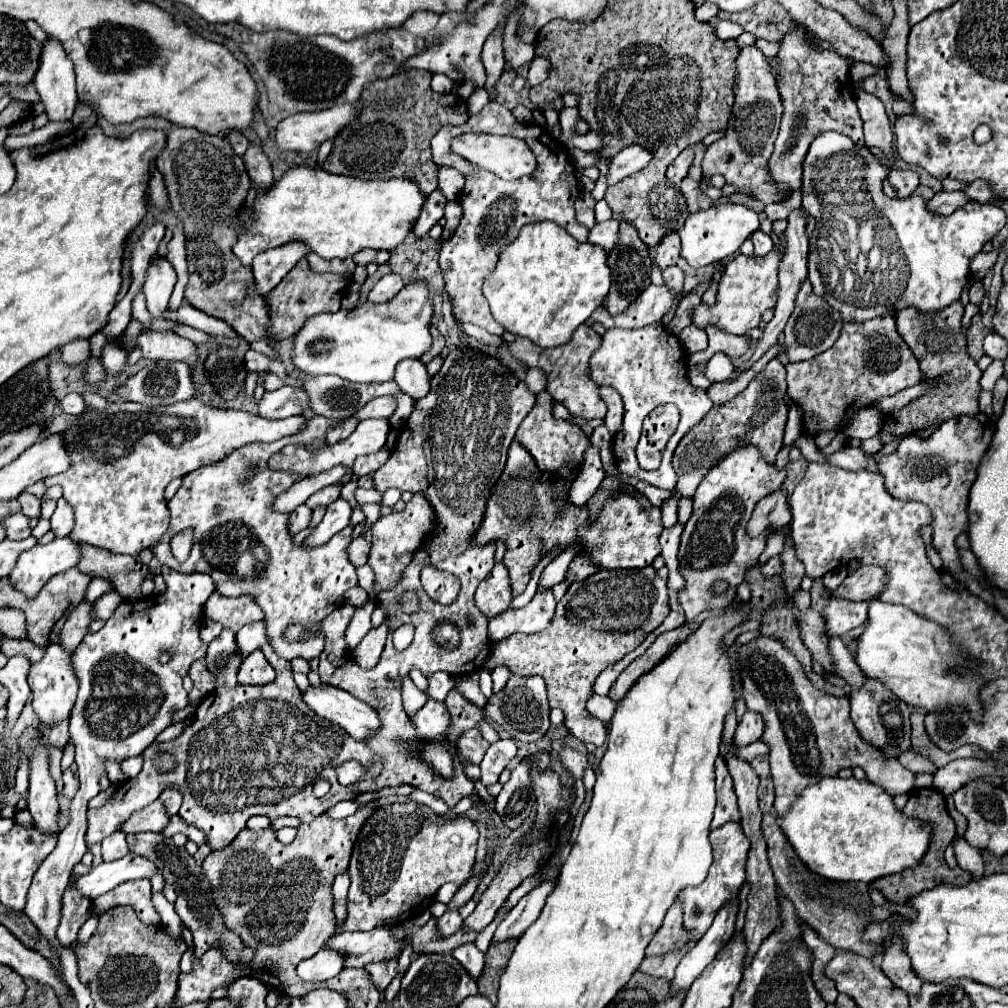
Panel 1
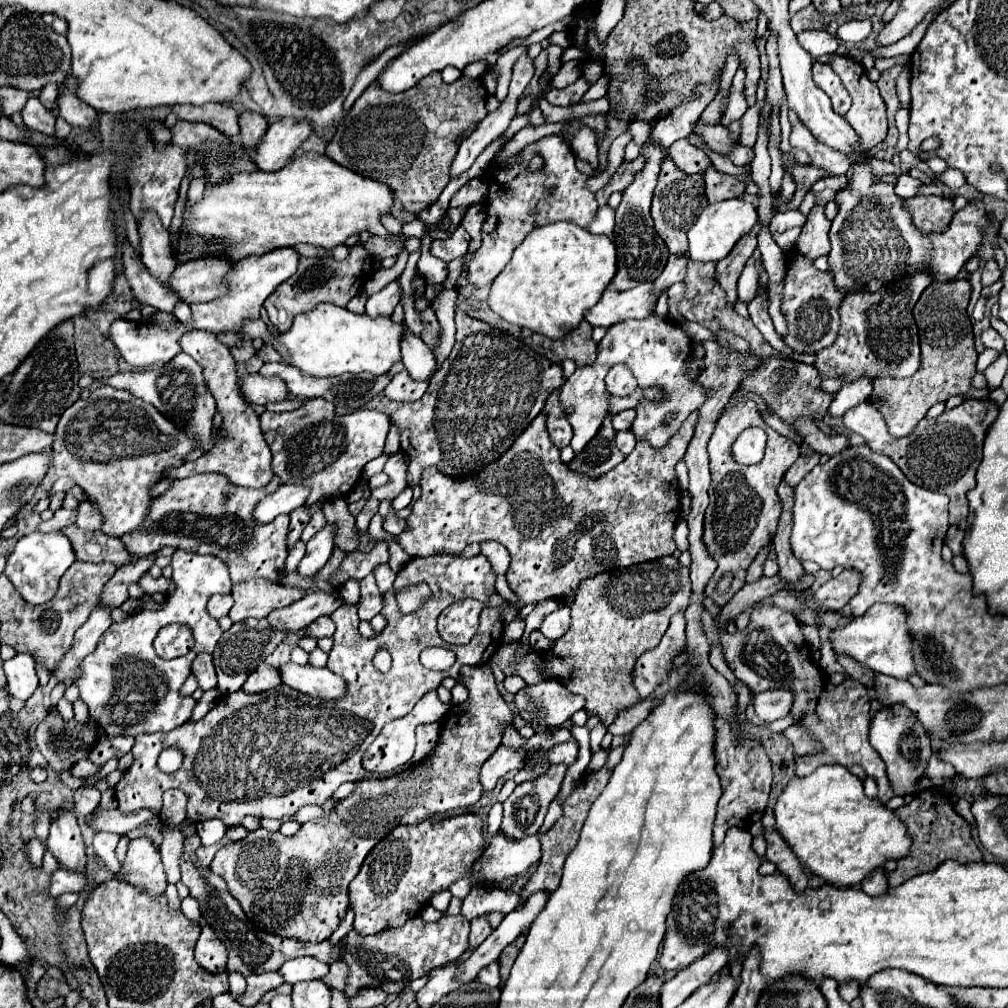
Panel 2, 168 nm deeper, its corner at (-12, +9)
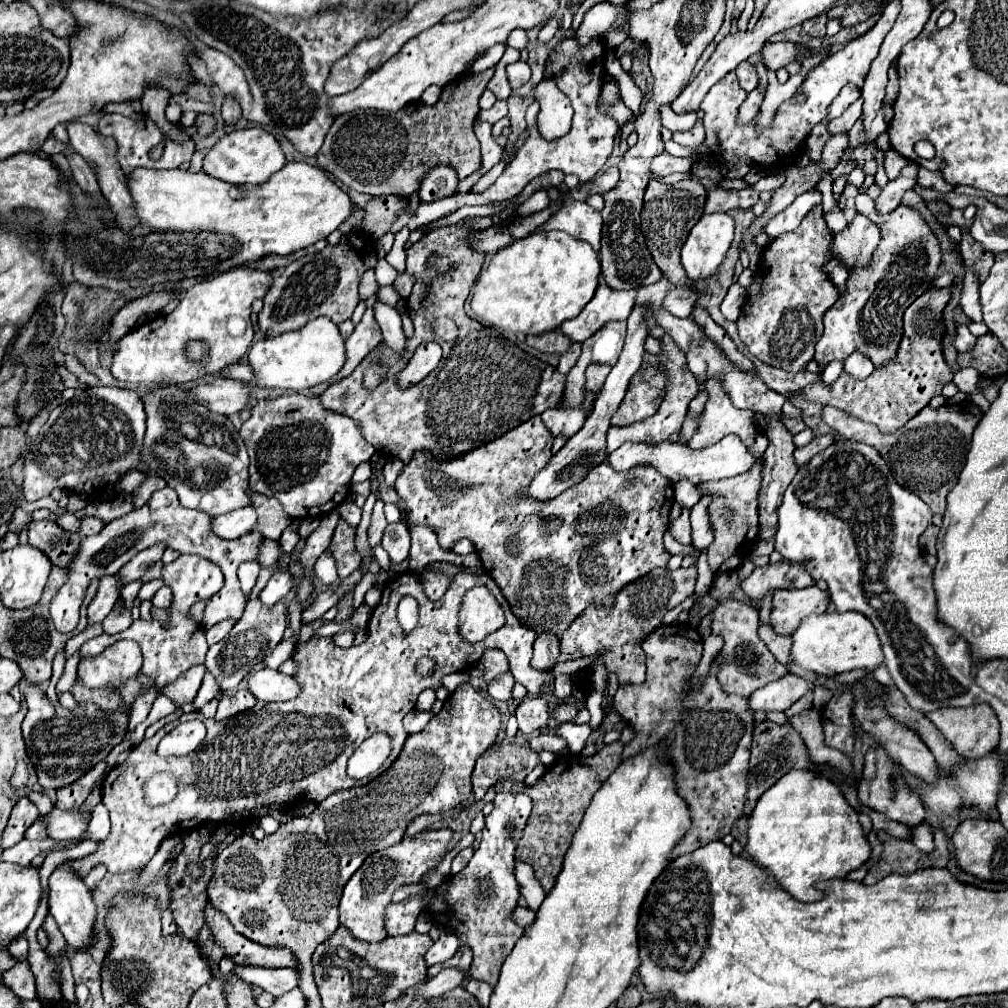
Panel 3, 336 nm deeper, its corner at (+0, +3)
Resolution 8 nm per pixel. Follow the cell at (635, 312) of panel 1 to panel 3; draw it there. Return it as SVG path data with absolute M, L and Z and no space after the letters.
M605 283L597 287L593 299L583 307L583 311L575 317L575 319L569 319L565 321L559 329L571 339L571 341L579 341L583 343L585 339L589 339L591 335L595 335L605 323L609 321L625 321L635 305L635 297L637 297L637 291L631 289L631 291L611 291L611 287L607 287Z

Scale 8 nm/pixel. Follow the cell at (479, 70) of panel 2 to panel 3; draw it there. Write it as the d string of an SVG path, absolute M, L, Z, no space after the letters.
M499 45L499 47L491 47L484 55L477 58L477 60L471 66L470 72L472 74L478 74L485 71L488 68L494 68L499 59L503 57L503 51L505 51L505 45Z

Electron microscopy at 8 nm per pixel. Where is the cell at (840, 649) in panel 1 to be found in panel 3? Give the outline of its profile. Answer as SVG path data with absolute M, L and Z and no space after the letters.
M987 703L971 705L971 707L943 707L939 711L927 713L927 719L953 743L959 755L965 759L981 759L997 749L999 743L999 721L995 711Z

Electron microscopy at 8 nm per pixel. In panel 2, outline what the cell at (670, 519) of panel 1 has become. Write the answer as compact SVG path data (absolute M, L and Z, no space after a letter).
M681 519L675 527L675 543L679 551L687 551L689 549L689 541L687 541L687 523Z

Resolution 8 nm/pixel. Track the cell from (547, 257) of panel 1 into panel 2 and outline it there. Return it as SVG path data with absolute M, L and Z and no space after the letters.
M559 221L525 237L507 267L491 283L487 303L501 319L557 339L583 321L583 313L599 301L615 271L615 245L609 237L591 235L575 223Z

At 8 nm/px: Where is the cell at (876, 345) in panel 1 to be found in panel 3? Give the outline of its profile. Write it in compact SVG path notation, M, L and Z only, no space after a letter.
M867 193L855 197L855 207L879 225L883 239L873 253L869 269L853 271L847 289L823 315L825 331L815 347L815 361L821 369L835 359L845 361L855 351L867 355L879 369L895 359L903 335L903 311L931 287L941 263L939 239L913 207L899 205L895 211L881 215L877 209L871 209L871 197Z

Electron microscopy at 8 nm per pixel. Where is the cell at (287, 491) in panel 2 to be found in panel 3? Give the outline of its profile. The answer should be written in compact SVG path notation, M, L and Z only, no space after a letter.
M253 505L235 509L227 515L219 515L213 519L213 533L223 539L237 539L241 535L251 533L257 525L257 511Z

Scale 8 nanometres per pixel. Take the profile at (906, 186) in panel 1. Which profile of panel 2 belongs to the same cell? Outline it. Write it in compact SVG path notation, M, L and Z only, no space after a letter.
M901 175L897 179L897 183L895 183L895 193L899 197L903 197L903 199L909 199L911 195L917 195L919 187L921 187L921 181L919 179L913 179L911 175Z

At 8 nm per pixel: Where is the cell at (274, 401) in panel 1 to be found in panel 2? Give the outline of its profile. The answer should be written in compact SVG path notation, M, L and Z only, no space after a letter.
M259 373L239 379L239 391L249 405L265 405L269 401L287 399L289 391L279 377L263 377Z

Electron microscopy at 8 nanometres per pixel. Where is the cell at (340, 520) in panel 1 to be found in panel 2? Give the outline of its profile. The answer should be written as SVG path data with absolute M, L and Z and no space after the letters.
M325 525L309 543L307 543L307 553L297 565L297 573L301 577L311 577L315 575L331 557L333 553L333 525Z

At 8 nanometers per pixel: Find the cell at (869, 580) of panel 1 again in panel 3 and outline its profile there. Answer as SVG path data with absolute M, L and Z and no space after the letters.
M811 585L807 589L785 589L773 593L773 611L771 611L771 625L775 633L787 635L799 627L799 623L813 615L825 613L829 607L829 591Z

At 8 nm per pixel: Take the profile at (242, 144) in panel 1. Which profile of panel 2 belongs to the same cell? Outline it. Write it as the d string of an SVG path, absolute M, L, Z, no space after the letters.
M209 103L203 107L193 107L193 105L179 105L173 107L179 119L185 121L201 121L217 127L223 135L231 137L239 133L239 123L237 123L237 111L229 103Z

